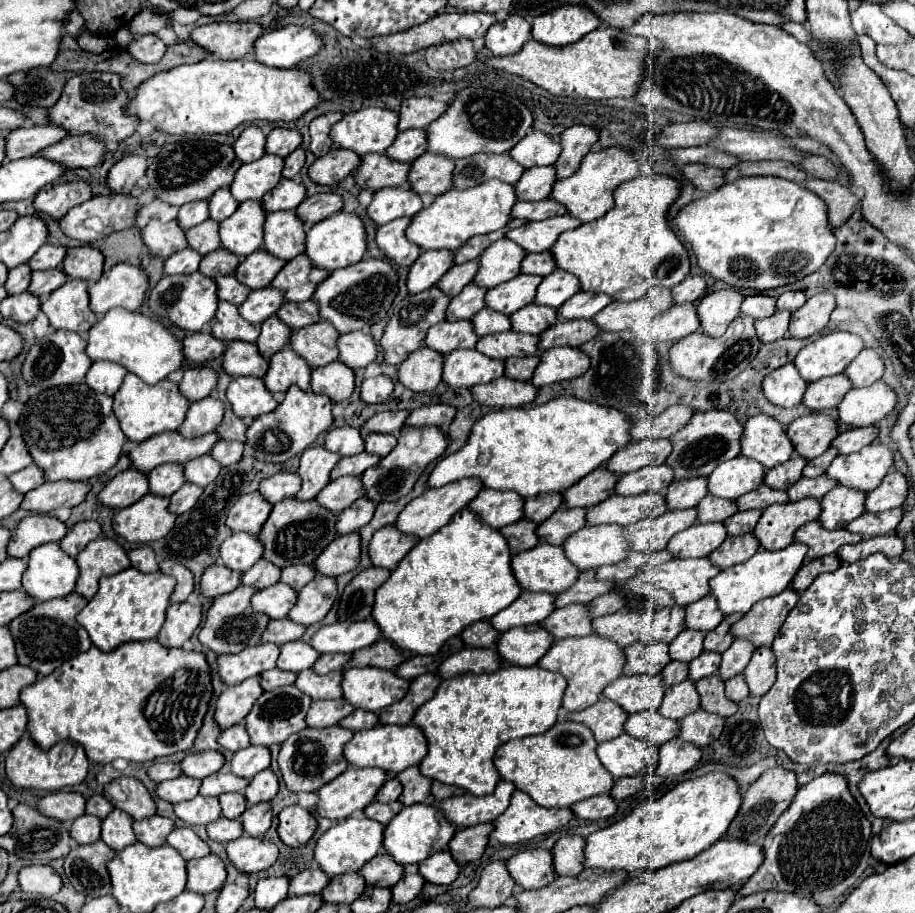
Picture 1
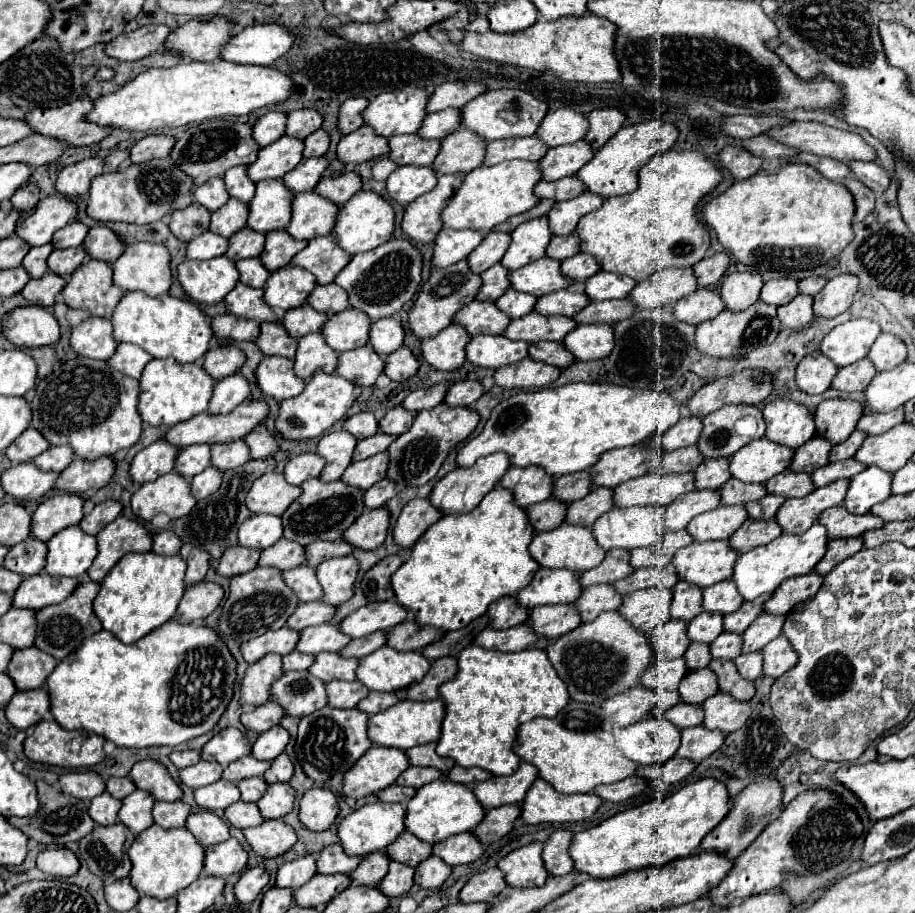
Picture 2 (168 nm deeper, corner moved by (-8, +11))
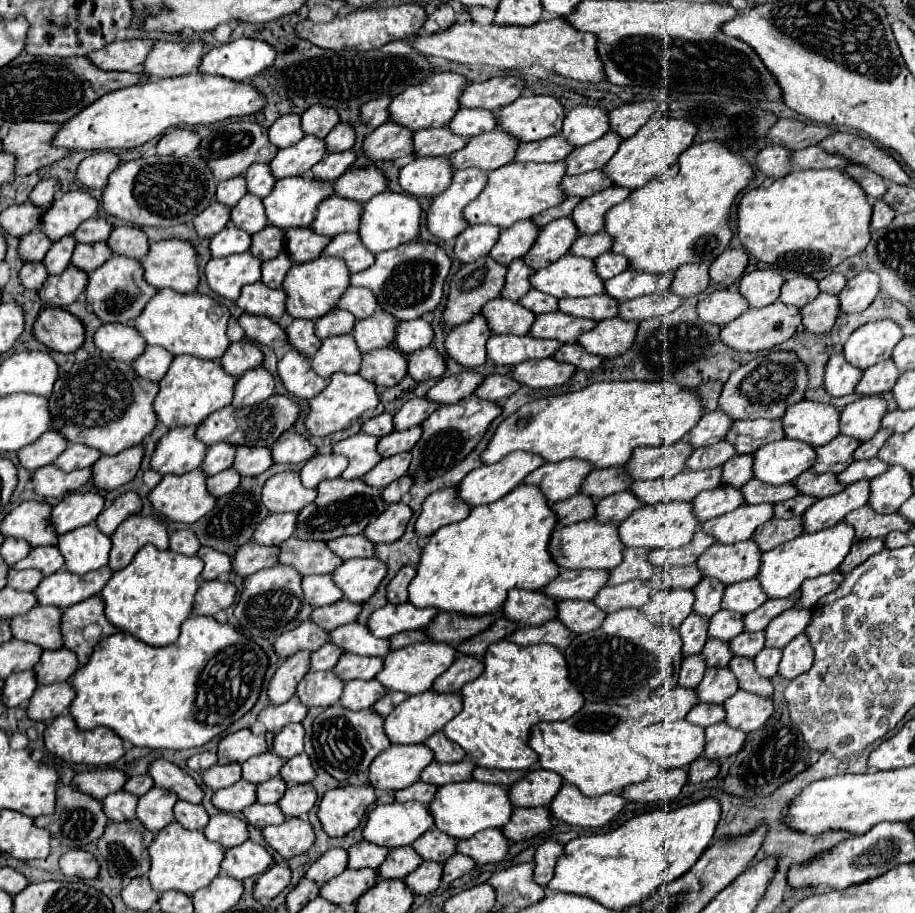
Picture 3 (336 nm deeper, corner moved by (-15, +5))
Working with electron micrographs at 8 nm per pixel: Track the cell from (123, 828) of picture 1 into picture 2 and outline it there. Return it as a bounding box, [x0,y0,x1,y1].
[118,789,156,833]

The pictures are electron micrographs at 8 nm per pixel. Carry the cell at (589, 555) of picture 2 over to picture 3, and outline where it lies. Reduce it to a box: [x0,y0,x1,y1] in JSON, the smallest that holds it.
[549,519,623,571]

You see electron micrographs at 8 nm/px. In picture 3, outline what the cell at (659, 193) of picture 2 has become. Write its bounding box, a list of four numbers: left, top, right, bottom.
[603,143,753,273]

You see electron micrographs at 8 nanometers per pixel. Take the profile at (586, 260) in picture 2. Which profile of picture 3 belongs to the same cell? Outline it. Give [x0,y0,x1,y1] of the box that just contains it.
[593,253,627,279]

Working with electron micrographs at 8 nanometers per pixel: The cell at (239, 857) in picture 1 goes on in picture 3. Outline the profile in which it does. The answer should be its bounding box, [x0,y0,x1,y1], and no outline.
[263,819,315,859]

